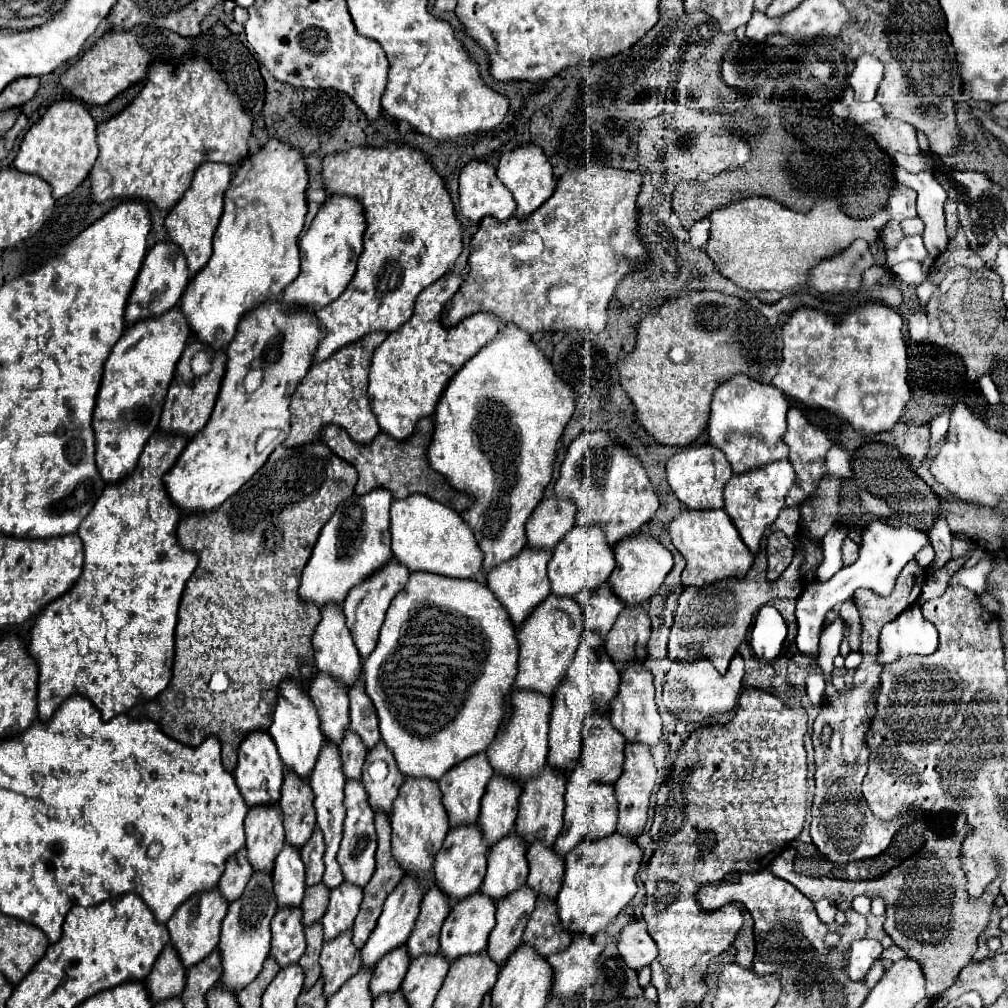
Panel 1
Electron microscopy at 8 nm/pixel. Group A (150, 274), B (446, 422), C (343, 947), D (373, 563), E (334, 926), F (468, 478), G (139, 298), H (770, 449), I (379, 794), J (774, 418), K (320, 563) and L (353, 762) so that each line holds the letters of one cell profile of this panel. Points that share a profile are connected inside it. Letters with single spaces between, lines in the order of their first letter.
A G
B F
C
D K
E
H J
I
L

